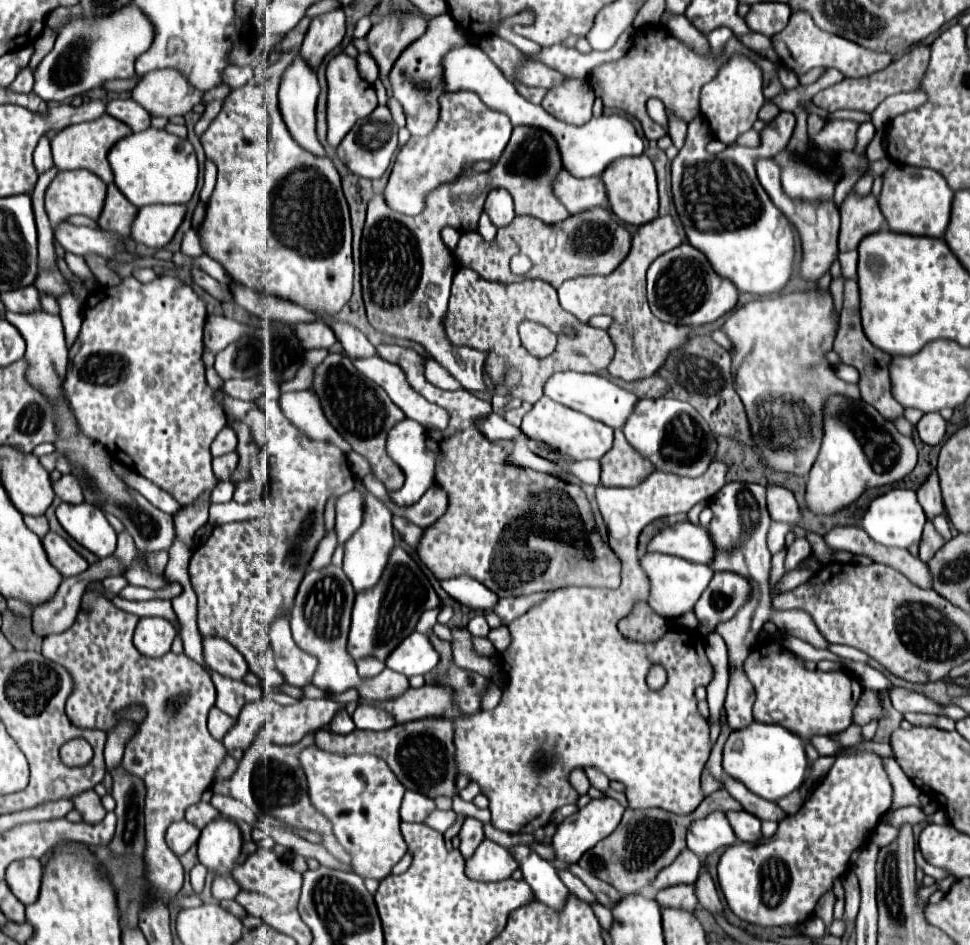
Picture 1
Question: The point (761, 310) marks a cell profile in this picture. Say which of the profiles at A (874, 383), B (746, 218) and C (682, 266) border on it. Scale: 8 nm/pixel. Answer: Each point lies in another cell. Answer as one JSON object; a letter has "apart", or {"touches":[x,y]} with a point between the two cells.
{"A":{"touches":[836,332]},"B":{"touches":[767,294]},"C":{"touches":[732,310]}}

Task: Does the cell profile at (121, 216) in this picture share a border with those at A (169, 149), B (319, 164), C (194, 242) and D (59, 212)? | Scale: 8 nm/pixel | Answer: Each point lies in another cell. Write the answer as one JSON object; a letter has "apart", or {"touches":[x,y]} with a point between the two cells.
{"A":{"touches":[125,196]},"B":"apart","C":"apart","D":{"touches":[104,202]}}

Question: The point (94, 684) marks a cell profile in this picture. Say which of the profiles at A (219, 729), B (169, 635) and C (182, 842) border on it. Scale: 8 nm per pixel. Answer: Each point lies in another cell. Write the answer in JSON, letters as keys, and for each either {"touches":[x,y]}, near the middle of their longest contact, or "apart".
{"A":{"touches":[208,728]},"B":{"touches":[139,651]},"C":{"touches":[166,840]}}

